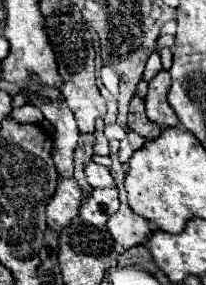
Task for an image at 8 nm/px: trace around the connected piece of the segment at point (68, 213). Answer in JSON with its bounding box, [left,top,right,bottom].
[47,179,81,233]

